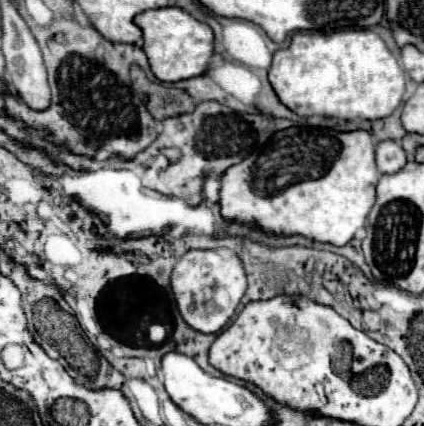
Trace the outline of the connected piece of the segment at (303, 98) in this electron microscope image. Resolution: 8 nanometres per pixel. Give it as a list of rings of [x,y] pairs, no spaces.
[[[342,30],[342,32],[296,32],[292,44],[286,50],[278,50],[268,74],[280,100],[300,116],[324,114],[328,118],[364,118],[380,120],[390,116],[404,100],[408,76],[402,70],[398,58],[388,50],[386,42],[372,30]]]

